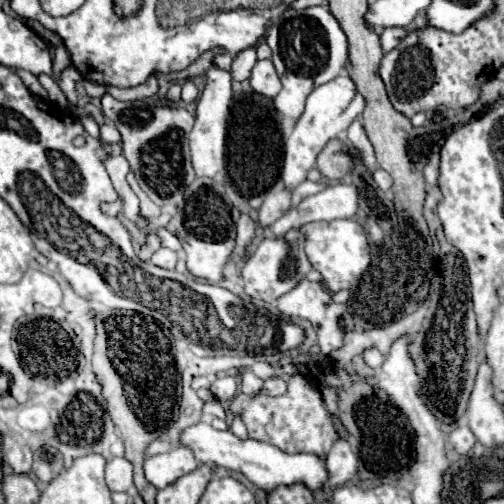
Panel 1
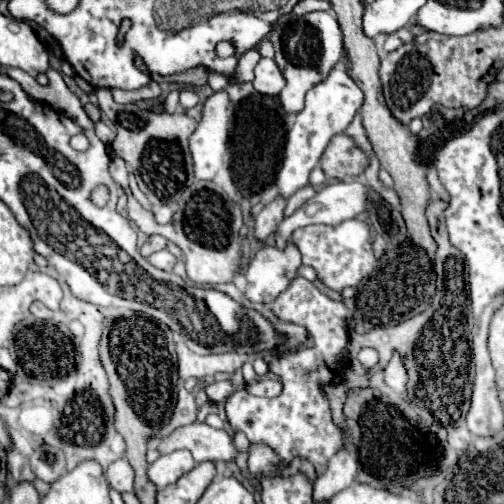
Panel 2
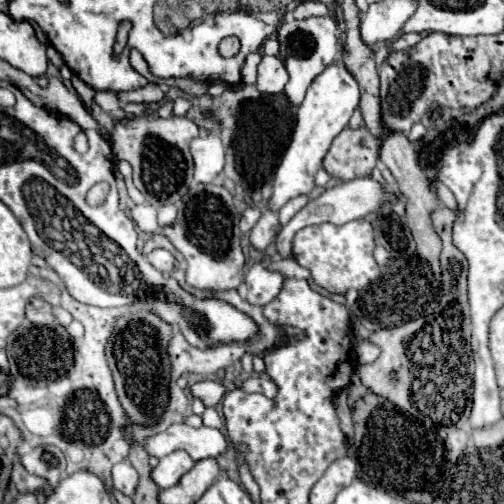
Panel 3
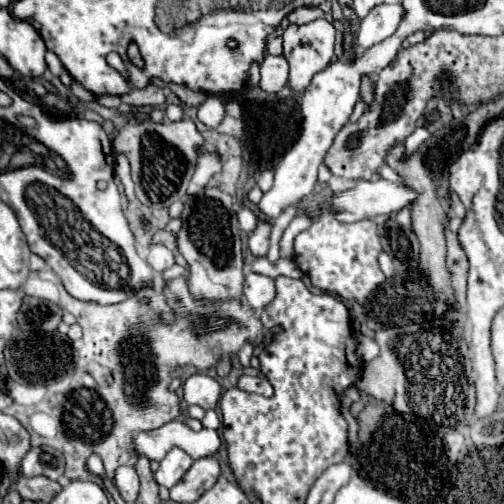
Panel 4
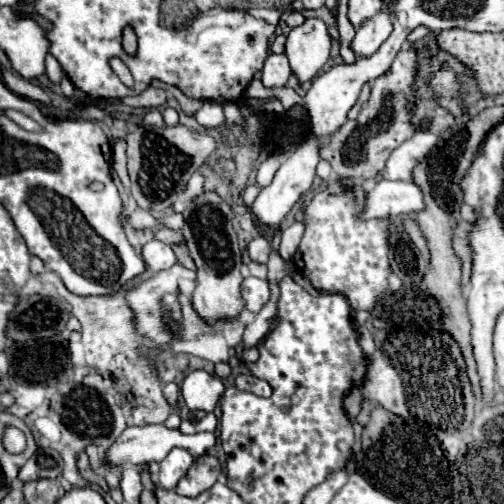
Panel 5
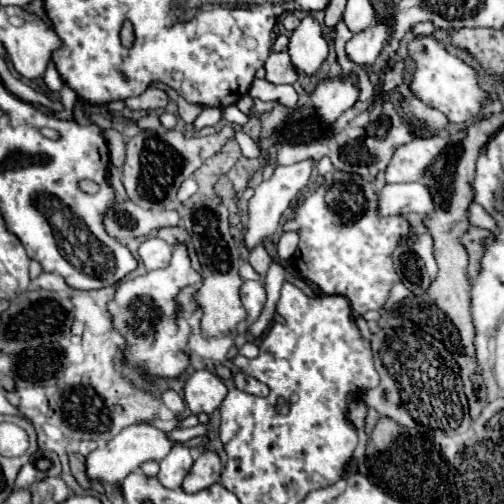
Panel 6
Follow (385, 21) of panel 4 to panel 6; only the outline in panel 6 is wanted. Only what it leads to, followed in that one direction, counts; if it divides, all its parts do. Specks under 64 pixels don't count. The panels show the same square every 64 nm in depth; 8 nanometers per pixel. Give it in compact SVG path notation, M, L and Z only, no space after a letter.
M376 22L372 28L352 36L352 40L346 44L346 54L354 64L362 68L372 66L380 56L386 38L388 38L388 28Z

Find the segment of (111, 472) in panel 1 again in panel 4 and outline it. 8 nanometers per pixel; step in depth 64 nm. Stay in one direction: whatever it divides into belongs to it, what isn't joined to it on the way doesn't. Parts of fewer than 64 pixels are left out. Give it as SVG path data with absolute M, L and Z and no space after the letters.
M120 466L116 470L116 488L126 502L134 502L138 496L138 474L132 466Z

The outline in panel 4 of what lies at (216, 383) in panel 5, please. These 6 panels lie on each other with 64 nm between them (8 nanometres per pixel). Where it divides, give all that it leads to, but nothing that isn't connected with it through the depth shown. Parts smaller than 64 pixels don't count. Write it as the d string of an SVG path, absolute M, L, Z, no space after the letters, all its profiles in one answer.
M192 374L190 378L186 378L184 382L184 402L186 404L198 404L204 410L212 410L216 408L218 400L222 396L222 386L218 384L216 378L208 376L208 374Z

